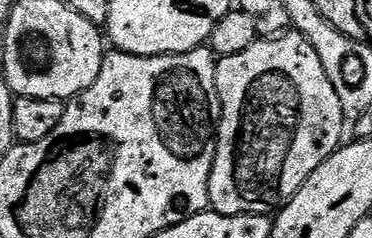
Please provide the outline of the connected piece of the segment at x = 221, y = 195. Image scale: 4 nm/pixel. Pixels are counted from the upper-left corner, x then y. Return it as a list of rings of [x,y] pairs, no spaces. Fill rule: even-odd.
[[[295,31],[287,32],[284,34],[281,32],[275,39],[257,39],[253,45],[246,47],[246,51],[238,51],[238,55],[221,57],[217,60],[216,90],[220,100],[220,128],[216,138],[216,158],[212,164],[208,180],[208,203],[215,212],[222,215],[230,215],[231,217],[243,213],[268,215],[273,211],[283,209],[284,204],[290,201],[292,196],[304,186],[306,179],[310,179],[310,175],[314,175],[314,171],[318,171],[318,167],[322,167],[325,159],[331,153],[335,153],[345,140],[344,124],[346,124],[346,118],[342,111],[342,99],[338,99],[338,91],[334,91],[334,83],[330,83],[330,75],[326,75],[326,67],[322,67],[322,59],[318,59],[318,51],[314,51],[314,47],[302,34]]]

